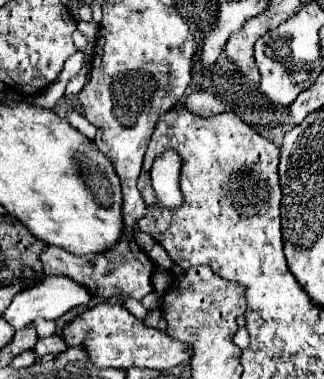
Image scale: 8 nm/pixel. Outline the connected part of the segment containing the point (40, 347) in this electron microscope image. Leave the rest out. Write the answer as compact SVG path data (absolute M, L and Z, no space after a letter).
M54 334L54 336L48 336L48 338L40 338L40 340L36 342L34 352L36 352L36 356L40 358L42 354L56 354L56 352L62 352L62 350L66 350L66 348L68 348L66 340L64 340L62 336Z

